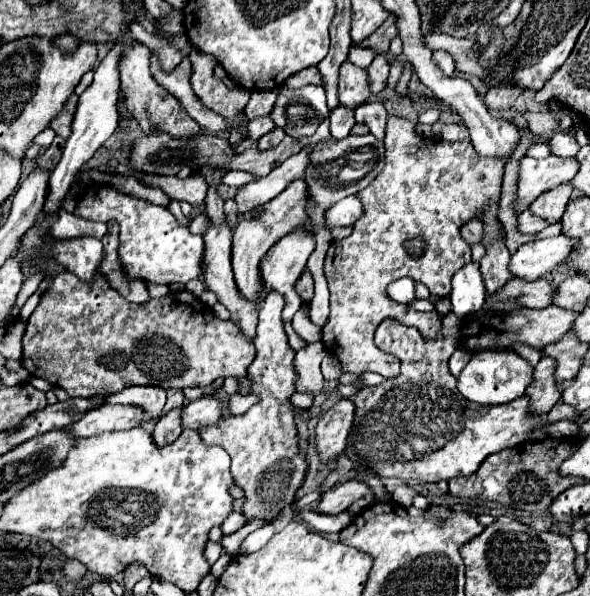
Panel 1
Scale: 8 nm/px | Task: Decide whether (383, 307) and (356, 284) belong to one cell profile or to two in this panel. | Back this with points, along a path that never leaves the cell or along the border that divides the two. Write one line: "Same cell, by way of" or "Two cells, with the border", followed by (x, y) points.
Same cell, by way of (372, 292)

